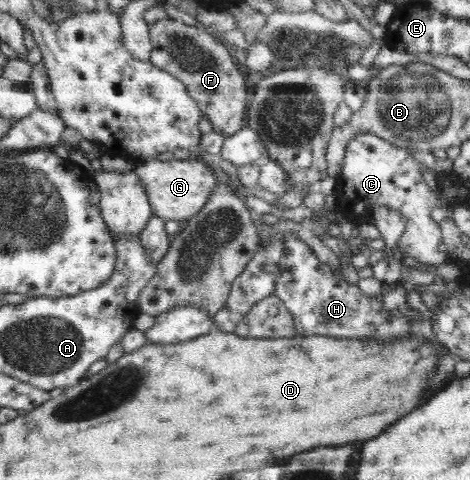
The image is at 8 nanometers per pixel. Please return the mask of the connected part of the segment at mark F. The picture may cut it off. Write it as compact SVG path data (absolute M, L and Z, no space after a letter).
M169 17L151 24L149 36L153 46L150 62L177 77L186 86L201 113L213 126L217 126L226 137L246 127L247 99L251 89L245 83L246 77L237 69L233 50L228 44L200 27L190 27Z

